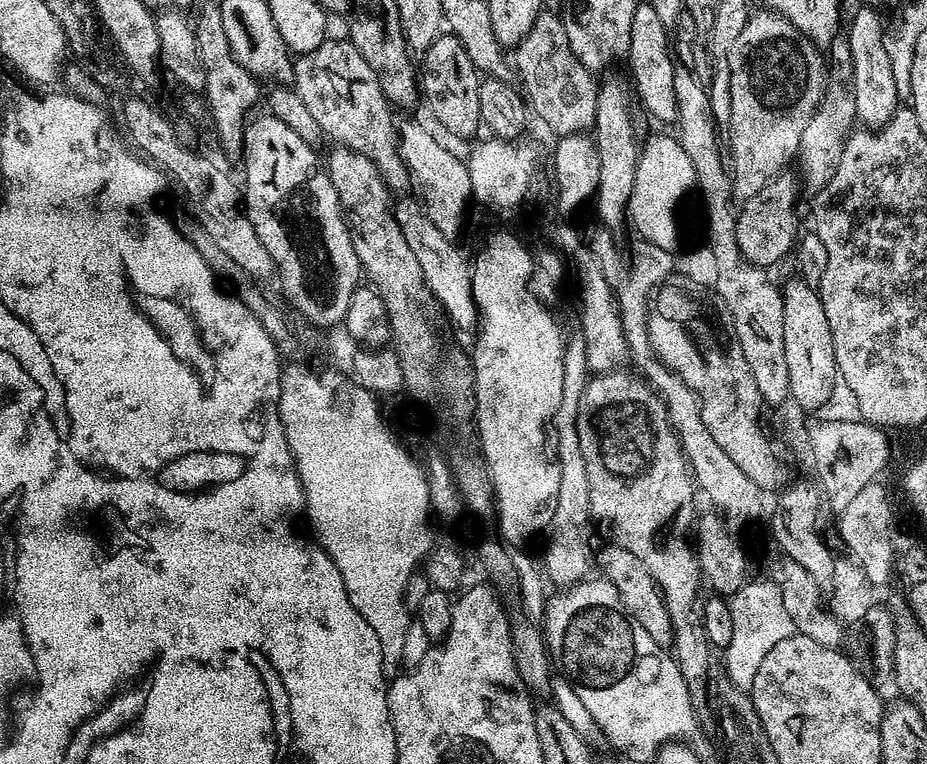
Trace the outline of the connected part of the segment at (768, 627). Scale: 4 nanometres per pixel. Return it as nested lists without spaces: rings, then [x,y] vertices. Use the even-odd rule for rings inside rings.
[[[746,582],[728,602],[734,620],[734,638],[725,649],[726,664],[731,678],[738,686],[750,686],[762,659],[784,638],[795,633],[793,622],[784,606],[779,583],[752,584]]]

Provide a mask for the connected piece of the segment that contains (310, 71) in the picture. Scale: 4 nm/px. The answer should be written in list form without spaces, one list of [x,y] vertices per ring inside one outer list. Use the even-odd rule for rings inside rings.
[[[324,39],[318,50],[295,57],[294,89],[329,141],[336,140],[332,142],[368,158],[389,189],[404,188],[410,184],[410,173],[400,156],[398,124],[392,121],[393,105],[382,94],[370,62],[358,54],[351,40],[332,39]]]

